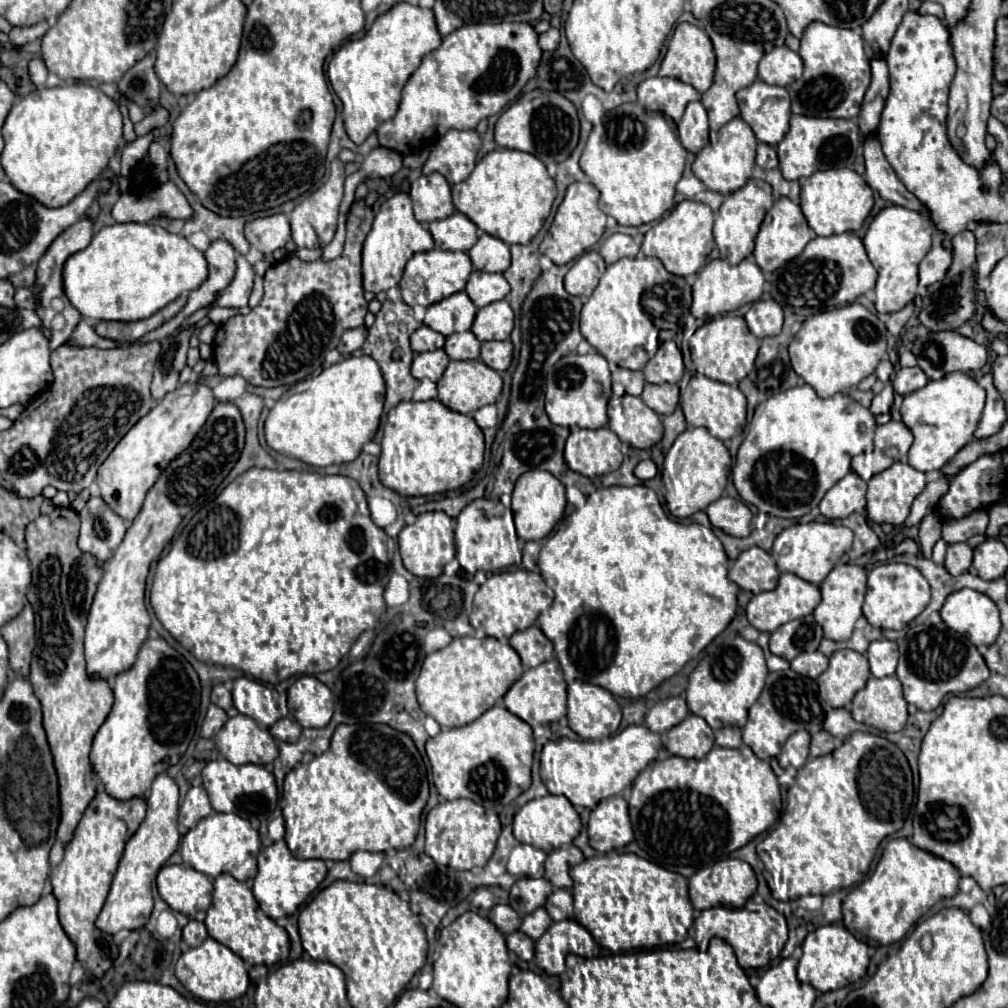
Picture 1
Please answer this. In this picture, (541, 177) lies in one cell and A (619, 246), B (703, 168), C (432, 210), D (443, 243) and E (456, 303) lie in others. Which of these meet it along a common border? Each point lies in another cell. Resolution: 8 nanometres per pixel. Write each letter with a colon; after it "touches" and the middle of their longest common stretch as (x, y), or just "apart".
A: apart
B: apart
C: touches (451, 198)
D: touches (469, 219)
E: apart

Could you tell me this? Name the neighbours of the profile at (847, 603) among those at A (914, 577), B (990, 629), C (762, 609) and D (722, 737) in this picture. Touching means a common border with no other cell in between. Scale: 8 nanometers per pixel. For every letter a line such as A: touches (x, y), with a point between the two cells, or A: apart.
A: touches (865, 594)
B: apart
C: touches (815, 606)
D: apart

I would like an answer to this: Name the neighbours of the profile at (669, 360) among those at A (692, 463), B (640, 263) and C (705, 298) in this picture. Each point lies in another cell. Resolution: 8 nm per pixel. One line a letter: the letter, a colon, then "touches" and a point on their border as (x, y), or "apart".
A: apart
B: touches (655, 350)
C: apart

